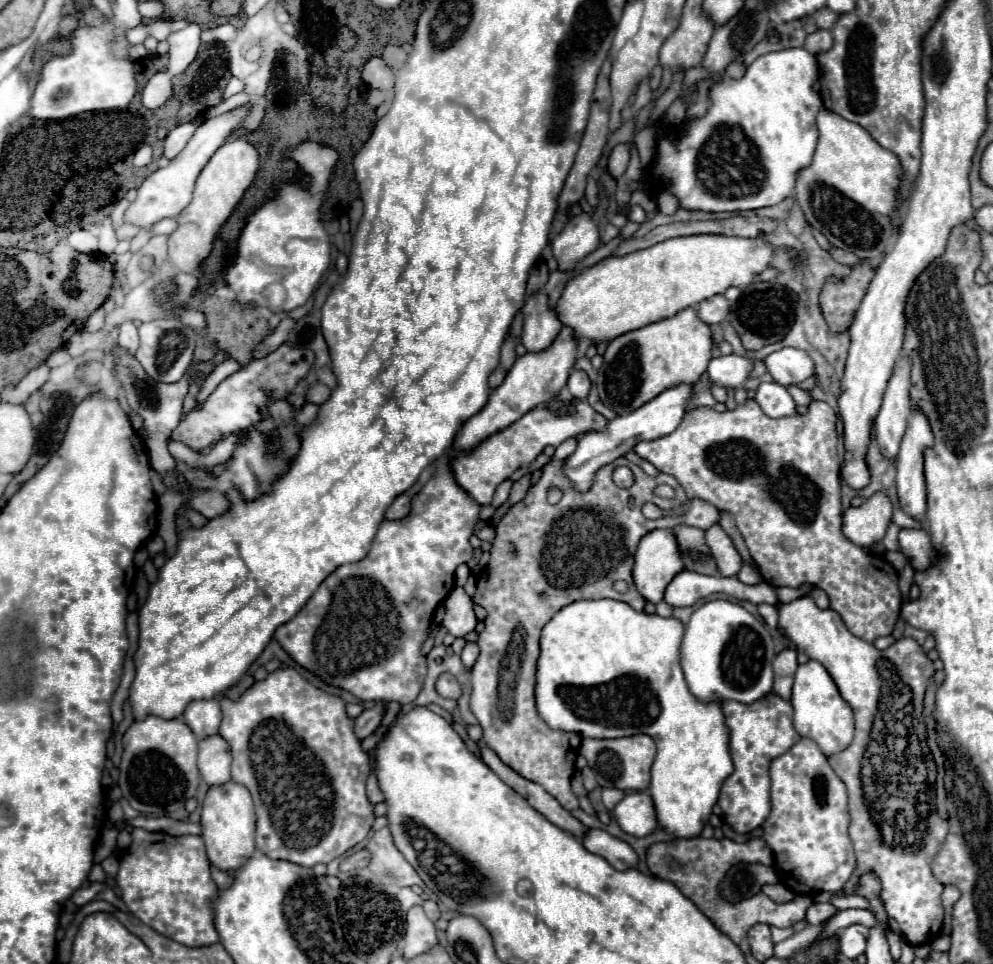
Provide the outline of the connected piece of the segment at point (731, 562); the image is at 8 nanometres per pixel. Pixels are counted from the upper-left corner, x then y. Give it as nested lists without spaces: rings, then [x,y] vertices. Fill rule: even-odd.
[[[718,524],[706,530],[706,544],[712,550],[712,556],[716,558],[720,576],[736,576],[742,566],[742,558],[736,552],[728,534]]]

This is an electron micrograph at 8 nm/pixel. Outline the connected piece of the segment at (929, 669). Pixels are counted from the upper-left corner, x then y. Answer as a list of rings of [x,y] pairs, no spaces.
[[[800,596],[786,604],[778,602],[776,610],[778,626],[784,630],[786,636],[790,636],[790,640],[800,652],[804,652],[812,660],[818,660],[830,672],[842,698],[852,706],[856,718],[854,742],[844,752],[828,758],[830,766],[848,788],[848,806],[852,818],[850,838],[854,842],[854,852],[858,858],[858,868],[854,870],[844,890],[852,890],[860,874],[874,870],[882,880],[882,900],[886,912],[898,922],[904,938],[912,946],[930,942],[938,936],[944,920],[944,908],[940,900],[942,884],[932,878],[930,862],[948,834],[948,820],[942,820],[936,814],[936,764],[932,762],[932,754],[926,746],[926,732],[920,722],[924,690],[928,678],[934,674],[932,660],[912,638],[900,638],[890,648],[878,650],[874,644],[864,642],[850,630],[846,630],[846,624],[842,622],[838,612],[834,612],[832,608],[820,610],[810,596]]]

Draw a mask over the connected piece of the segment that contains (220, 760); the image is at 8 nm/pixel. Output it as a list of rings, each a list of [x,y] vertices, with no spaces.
[[[210,736],[198,744],[198,770],[208,786],[220,786],[230,780],[232,754],[224,738]]]

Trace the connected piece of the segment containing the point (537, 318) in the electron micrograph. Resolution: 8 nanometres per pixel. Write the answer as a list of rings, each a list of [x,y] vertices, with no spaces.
[[[544,290],[532,292],[528,296],[522,308],[522,316],[524,328],[520,340],[528,352],[540,352],[548,348],[562,328],[556,308],[548,306],[548,294],[544,294]]]

